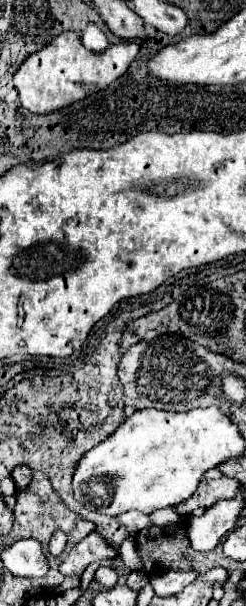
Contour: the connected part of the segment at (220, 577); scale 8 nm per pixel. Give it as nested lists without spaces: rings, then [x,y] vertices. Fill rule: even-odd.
[[[213,568],[213,570],[205,572],[205,574],[201,574],[199,580],[201,580],[201,582],[221,582],[221,584],[223,584],[223,582],[227,580],[225,574],[227,574],[227,572],[225,572],[223,568]]]

